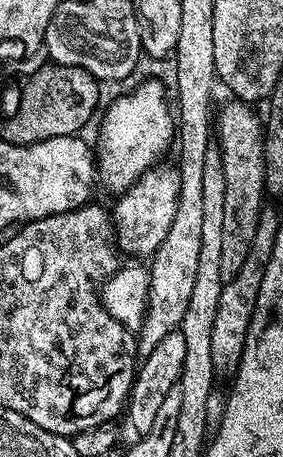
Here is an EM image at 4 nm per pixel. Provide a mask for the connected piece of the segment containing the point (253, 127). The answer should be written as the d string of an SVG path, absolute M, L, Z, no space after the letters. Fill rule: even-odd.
M231 101L214 119L214 139L222 161L226 193L222 204L222 257L220 269L225 281L234 277L246 257L258 229L260 208L265 206L264 189L264 123L256 116L257 108L243 101Z

